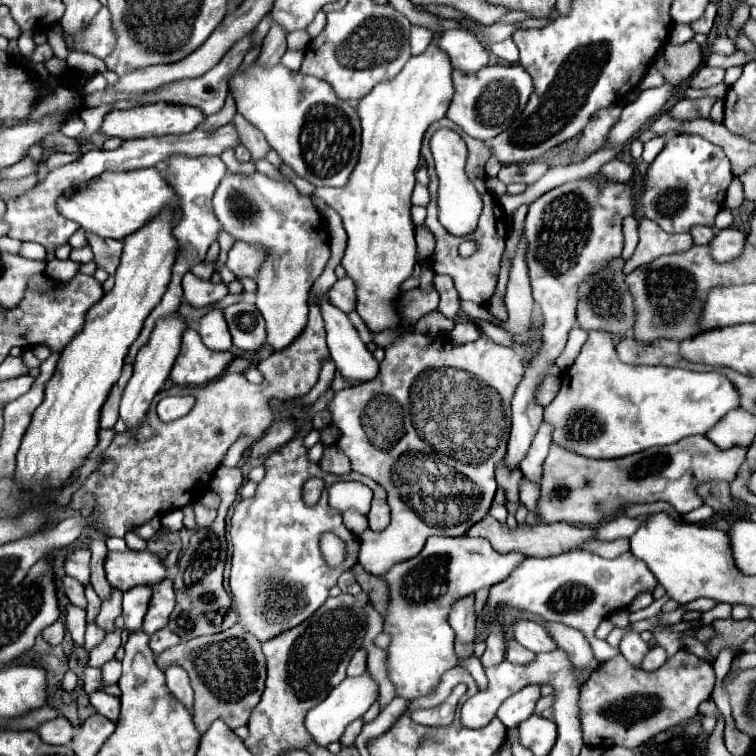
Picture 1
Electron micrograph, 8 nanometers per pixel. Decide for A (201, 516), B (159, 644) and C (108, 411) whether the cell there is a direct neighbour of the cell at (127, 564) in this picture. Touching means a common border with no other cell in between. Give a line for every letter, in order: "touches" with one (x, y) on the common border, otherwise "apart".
A: apart
B: apart
C: apart

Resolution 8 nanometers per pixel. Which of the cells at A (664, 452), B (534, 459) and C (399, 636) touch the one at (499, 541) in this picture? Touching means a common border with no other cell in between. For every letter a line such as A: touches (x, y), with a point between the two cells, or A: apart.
A: touches (558, 521)
B: apart
C: touches (493, 548)

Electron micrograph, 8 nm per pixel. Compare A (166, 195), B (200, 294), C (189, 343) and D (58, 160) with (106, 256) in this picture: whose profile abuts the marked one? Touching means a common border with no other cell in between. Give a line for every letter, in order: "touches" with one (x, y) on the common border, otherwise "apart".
A: touches (105, 237)
B: apart
C: apart
D: apart

